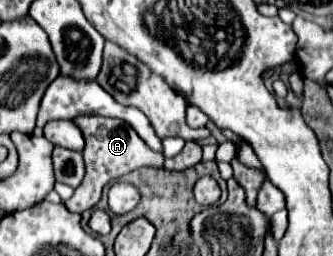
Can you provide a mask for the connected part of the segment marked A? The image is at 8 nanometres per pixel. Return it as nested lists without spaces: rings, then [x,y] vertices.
[[[77,117],[75,125],[81,129],[85,137],[85,149],[83,149],[83,159],[85,159],[85,179],[81,185],[75,189],[73,197],[65,201],[65,207],[73,213],[83,213],[91,209],[99,199],[101,191],[107,183],[117,181],[119,177],[139,169],[139,167],[157,167],[157,153],[151,151],[143,139],[121,119],[109,119],[109,117]]]

